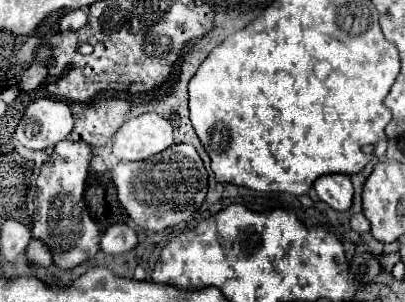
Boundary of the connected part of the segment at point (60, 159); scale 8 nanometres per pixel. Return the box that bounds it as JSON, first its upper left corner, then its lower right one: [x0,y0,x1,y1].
[33,141,99,267]

